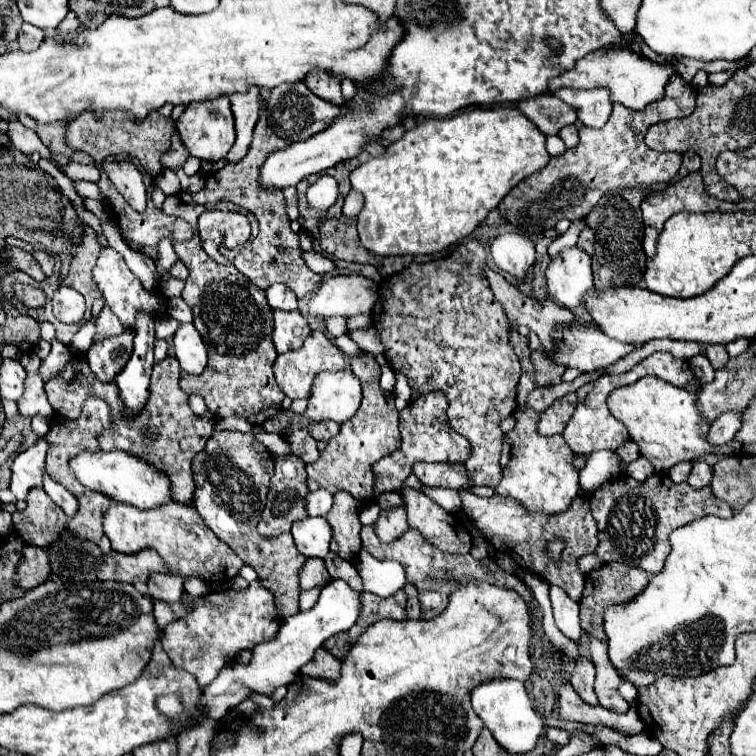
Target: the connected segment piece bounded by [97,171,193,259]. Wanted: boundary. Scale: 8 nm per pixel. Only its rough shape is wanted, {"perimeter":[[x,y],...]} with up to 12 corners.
{"perimeter":[[105,171],[97,185],[133,251],[151,259],[163,237],[193,239],[187,221],[165,215],[151,201],[133,211]]}

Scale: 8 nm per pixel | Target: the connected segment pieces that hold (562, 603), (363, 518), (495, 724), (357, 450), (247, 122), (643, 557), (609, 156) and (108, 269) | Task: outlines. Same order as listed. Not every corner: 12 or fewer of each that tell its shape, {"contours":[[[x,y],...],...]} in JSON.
{"contours":[[[551,585],[555,625],[563,635],[581,637],[579,609],[559,587]],[[375,503],[359,513],[361,525],[377,521],[379,509]],[[487,681],[473,711],[511,755],[537,745],[543,719],[521,681]],[[371,353],[351,357],[357,413],[321,457],[307,487],[373,495],[371,465],[399,449],[399,413],[379,387]],[[259,89],[229,97],[235,145],[225,163],[239,163],[259,117]],[[667,473],[601,485],[597,555],[659,573],[669,533],[731,517]],[[695,89],[605,127],[523,179],[497,209],[537,239],[585,219],[609,189],[673,181],[681,153],[651,151],[653,123],[691,115]],[[103,247],[93,279],[109,309],[133,329],[137,311],[165,313],[123,257]]]}

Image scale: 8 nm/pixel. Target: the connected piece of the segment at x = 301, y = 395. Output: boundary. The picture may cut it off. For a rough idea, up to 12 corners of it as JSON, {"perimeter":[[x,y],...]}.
{"perimeter":[[321,331],[277,357],[275,381],[307,399],[313,377],[343,369],[345,355]]}

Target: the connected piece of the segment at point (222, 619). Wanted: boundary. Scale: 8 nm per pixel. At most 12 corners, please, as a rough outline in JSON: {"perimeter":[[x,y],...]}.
{"perimeter":[[259,581],[193,597],[163,629],[175,667],[205,687],[281,617]]}

